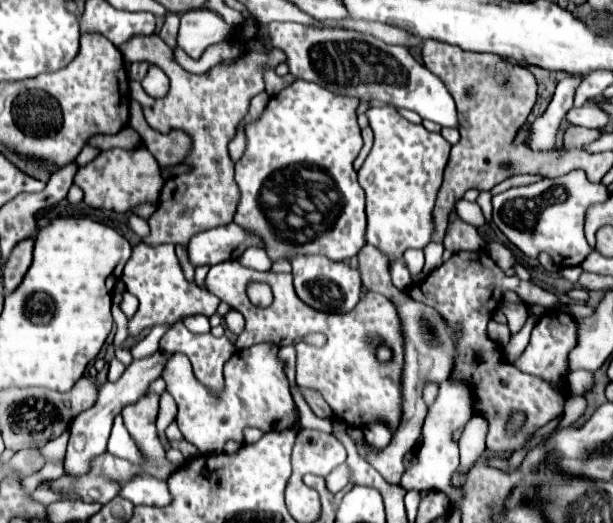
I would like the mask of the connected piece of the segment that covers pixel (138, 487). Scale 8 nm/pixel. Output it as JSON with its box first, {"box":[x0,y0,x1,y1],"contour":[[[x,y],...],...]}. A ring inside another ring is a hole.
{"box":[118,474,172,506],"contour":[[[140,474],[124,482],[118,490],[118,496],[130,500],[132,504],[146,506],[166,506],[168,500],[172,500],[166,490],[166,482],[150,474]]]}

